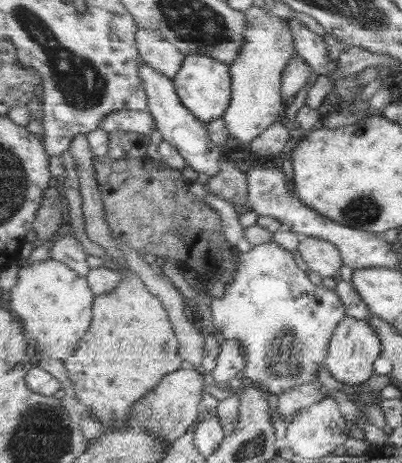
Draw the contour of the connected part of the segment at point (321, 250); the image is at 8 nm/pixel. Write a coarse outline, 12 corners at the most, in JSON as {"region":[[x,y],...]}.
{"region":[[300,233],[299,253],[323,277],[343,267],[335,244]]}

